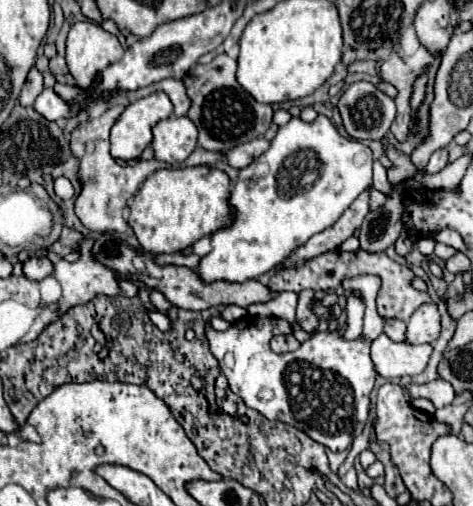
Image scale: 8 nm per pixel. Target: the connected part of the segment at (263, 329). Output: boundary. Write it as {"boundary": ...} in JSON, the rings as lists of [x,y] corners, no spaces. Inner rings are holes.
{"boundary":[[[357,275],[353,279],[345,279],[343,289],[345,289],[345,285],[351,285],[351,289],[361,291],[361,295],[365,297],[365,303],[367,303],[365,327],[363,327],[365,341],[341,339],[337,329],[321,331],[315,337],[303,341],[297,351],[279,355],[279,353],[273,353],[269,347],[271,337],[279,331],[279,319],[275,319],[275,317],[239,319],[227,331],[215,331],[207,325],[207,339],[209,339],[211,353],[219,361],[219,367],[225,373],[231,391],[235,395],[239,395],[247,407],[259,411],[267,419],[279,419],[283,423],[289,423],[289,425],[305,431],[313,441],[329,447],[331,451],[347,449],[353,441],[353,435],[357,431],[361,431],[365,421],[367,421],[369,391],[373,389],[373,383],[375,383],[375,369],[373,369],[373,363],[369,357],[369,345],[375,337],[379,337],[383,333],[383,325],[385,325],[383,319],[377,315],[377,305],[375,305],[375,297],[377,297],[377,291],[381,287],[381,279],[377,279],[377,275]]]}

